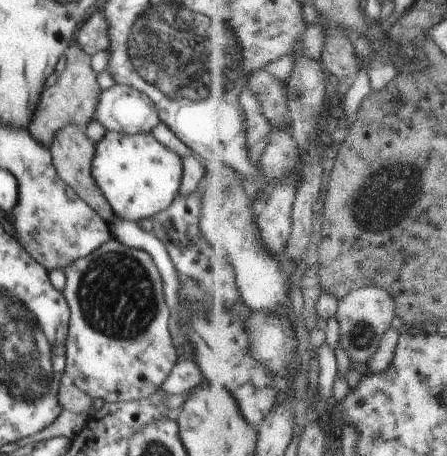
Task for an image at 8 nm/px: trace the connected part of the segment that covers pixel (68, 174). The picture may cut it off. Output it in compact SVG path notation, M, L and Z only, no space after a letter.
M67 124L62 127L53 138L49 149L59 177L65 183L68 183L77 192L77 195L85 203L88 203L107 223L111 223L114 211L92 176L92 159L95 155L96 144L87 137L86 126Z

